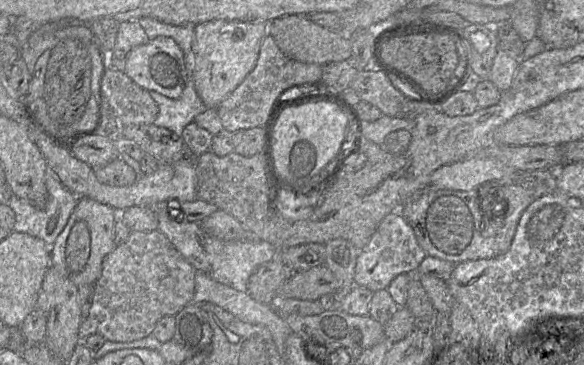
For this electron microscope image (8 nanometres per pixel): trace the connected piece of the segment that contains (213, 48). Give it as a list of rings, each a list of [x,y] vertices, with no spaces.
[[[211,20],[194,26],[192,79],[206,108],[217,108],[255,67],[262,40],[268,34],[267,22]]]

